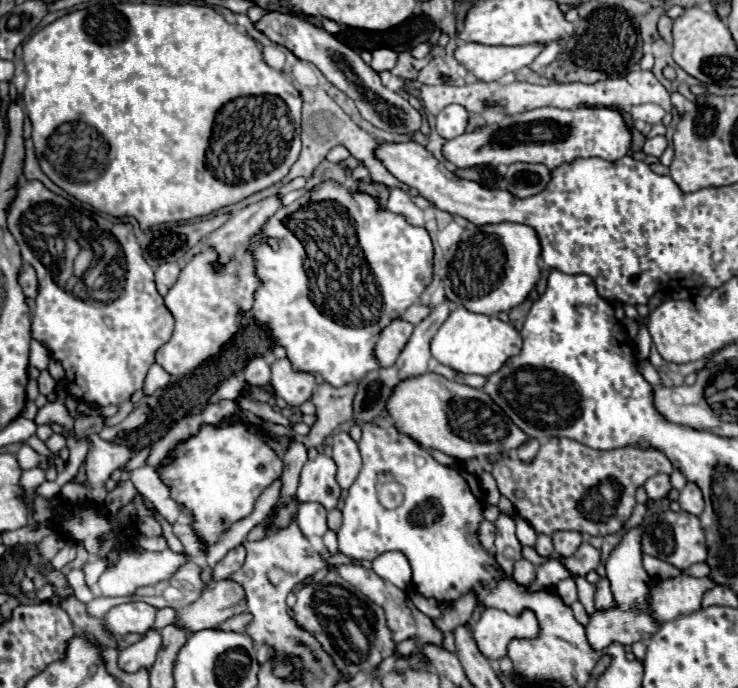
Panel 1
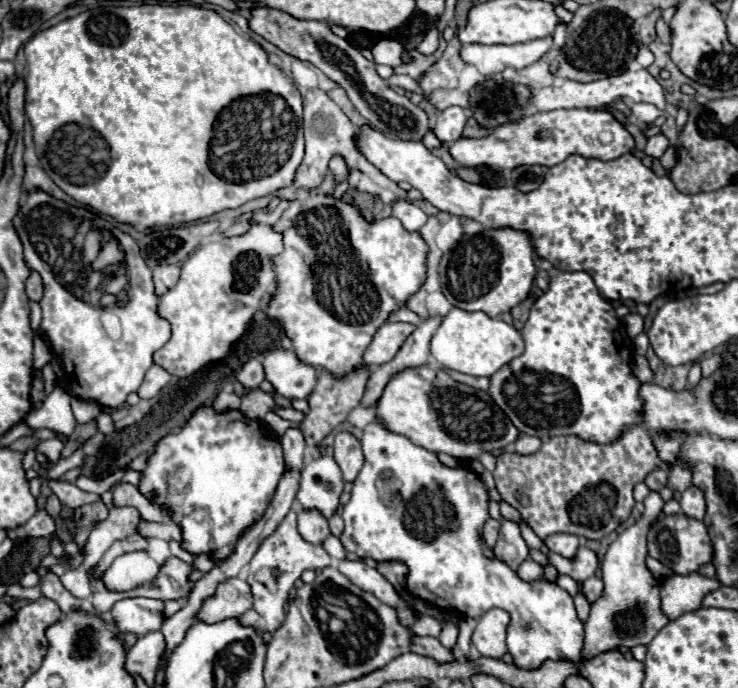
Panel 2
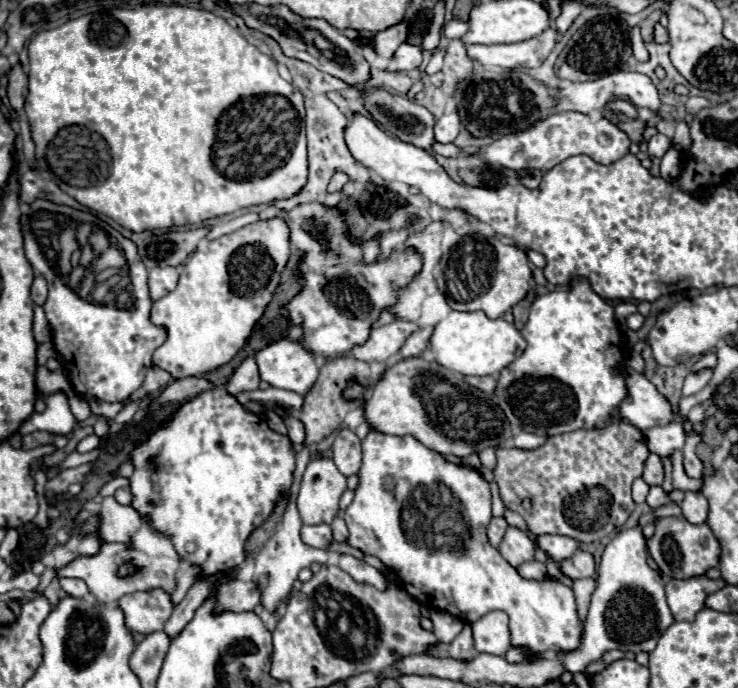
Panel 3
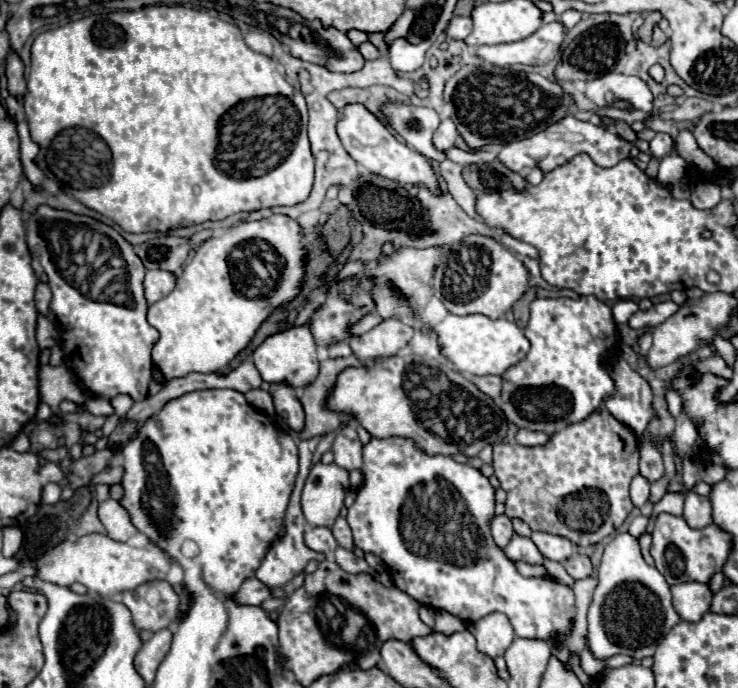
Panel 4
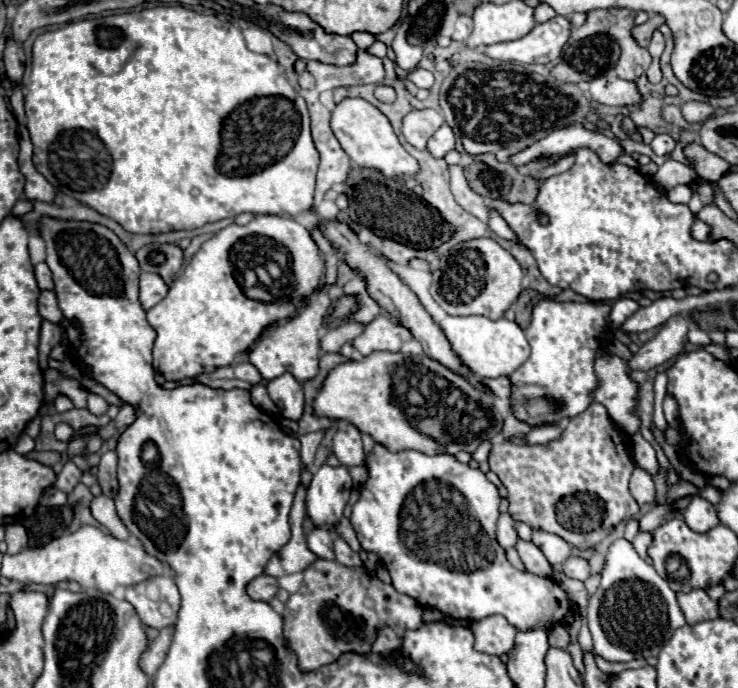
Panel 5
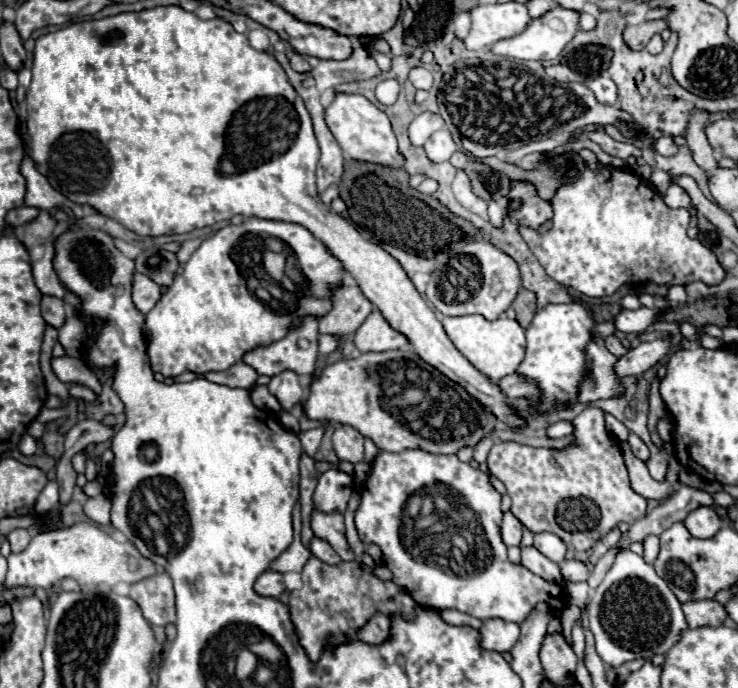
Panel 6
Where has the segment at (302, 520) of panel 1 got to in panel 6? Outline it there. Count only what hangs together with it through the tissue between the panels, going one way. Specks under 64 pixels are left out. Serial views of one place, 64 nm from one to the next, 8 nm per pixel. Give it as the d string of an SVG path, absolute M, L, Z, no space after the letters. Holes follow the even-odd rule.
M318 536L312 538L312 542L310 542L310 552L312 552L316 558L324 560L326 564L338 564L338 562L340 562L340 558L338 558L336 552L332 550L332 546L330 546L326 540L318 538Z

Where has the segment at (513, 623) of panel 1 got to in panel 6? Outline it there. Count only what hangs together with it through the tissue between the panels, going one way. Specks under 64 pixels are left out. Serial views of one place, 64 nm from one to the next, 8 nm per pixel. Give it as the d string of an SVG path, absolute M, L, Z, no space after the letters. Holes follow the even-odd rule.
M502 618L484 620L480 626L480 648L492 652L510 652L520 636L520 626Z

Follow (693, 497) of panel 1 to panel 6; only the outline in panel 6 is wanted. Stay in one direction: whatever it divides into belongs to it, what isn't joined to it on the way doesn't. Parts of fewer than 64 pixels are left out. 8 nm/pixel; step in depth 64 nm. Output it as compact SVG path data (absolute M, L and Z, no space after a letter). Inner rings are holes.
M698 506L686 516L684 526L688 528L688 532L692 532L692 536L708 538L720 530L722 520L712 506Z

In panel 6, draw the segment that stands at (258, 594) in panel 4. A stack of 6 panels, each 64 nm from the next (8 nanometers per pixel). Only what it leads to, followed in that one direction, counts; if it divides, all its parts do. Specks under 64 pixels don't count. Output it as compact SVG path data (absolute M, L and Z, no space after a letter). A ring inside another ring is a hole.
M266 570L264 574L258 576L256 584L254 584L256 594L260 596L270 596L270 598L278 598L284 592L284 584L282 584L282 574Z

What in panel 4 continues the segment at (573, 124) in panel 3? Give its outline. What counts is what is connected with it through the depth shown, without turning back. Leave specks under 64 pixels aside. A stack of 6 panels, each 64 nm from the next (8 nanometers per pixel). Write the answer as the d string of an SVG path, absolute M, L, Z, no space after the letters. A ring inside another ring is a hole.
M566 116L554 124L550 124L548 128L536 132L530 138L524 140L516 140L516 142L508 142L500 148L498 152L498 160L508 166L514 172L520 172L522 168L540 168L542 172L550 172L556 166L564 164L566 160L574 158L576 154L588 154L598 166L616 166L620 160L630 156L630 142L624 140L622 136L618 136L616 132L608 130L602 124L592 124L592 122L582 122L574 116Z

